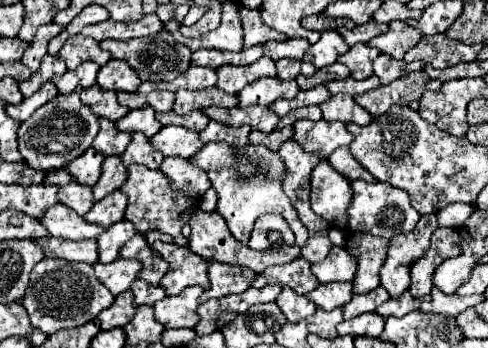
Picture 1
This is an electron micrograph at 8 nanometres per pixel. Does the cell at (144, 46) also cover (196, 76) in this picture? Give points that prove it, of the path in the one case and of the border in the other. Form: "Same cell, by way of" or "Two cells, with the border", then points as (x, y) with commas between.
Two cells, with the border (142, 82), (156, 83), (174, 81), (176, 78), (179, 78), (179, 75), (185, 73), (185, 71), (187, 71), (187, 69), (192, 64)

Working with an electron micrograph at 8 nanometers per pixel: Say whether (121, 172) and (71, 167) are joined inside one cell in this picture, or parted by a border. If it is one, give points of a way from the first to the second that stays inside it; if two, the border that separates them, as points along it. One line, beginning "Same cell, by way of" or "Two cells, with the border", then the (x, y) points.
Two cells, with the border (91, 188), (93, 185), (95, 185), (96, 180), (99, 180), (100, 168), (102, 167), (103, 161), (106, 158)

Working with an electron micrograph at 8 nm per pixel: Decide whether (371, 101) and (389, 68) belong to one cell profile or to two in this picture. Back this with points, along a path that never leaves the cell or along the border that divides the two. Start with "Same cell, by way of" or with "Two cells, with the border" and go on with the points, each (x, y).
Two cells, with the border (381, 85), (388, 85), (389, 83), (395, 81), (395, 79), (400, 79), (401, 77), (403, 77), (403, 75), (407, 75), (407, 73), (419, 71)

